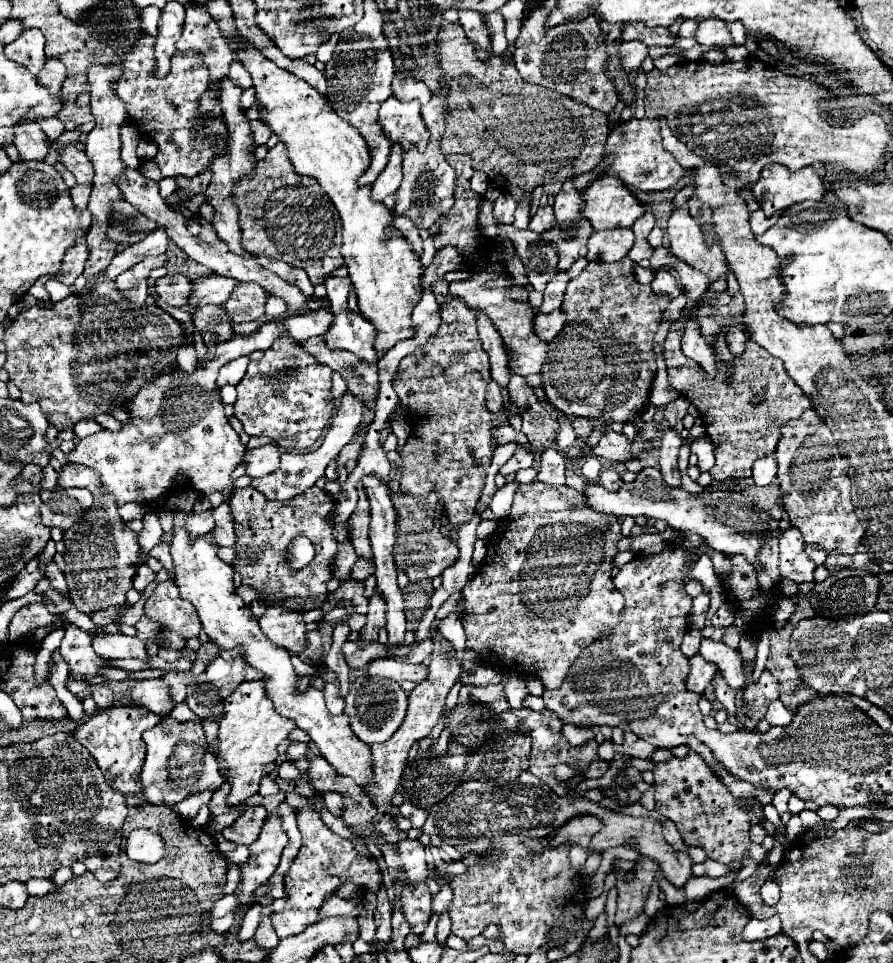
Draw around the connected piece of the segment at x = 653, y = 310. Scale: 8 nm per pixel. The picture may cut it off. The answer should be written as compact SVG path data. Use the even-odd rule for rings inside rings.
M623 257L615 263L589 263L583 273L569 281L561 311L567 321L563 331L549 343L547 361L543 363L543 391L547 401L563 411L565 415L603 419L607 423L613 421L629 421L641 417L649 403L651 383L657 371L655 353L653 353L653 337L659 327L659 319L663 309L667 307L667 297L657 297L649 285L641 285L633 273L633 261Z

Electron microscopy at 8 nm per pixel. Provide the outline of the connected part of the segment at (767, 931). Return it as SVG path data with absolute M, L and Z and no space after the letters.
M777 915L759 921L759 919L751 919L745 929L743 929L743 937L745 941L761 941L761 939L769 939L773 935L781 933L781 919Z

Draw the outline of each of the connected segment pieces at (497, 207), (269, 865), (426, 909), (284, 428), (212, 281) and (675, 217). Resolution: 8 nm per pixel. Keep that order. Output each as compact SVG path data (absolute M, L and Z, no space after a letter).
M503 193L503 195L499 195L499 199L493 205L493 215L495 215L497 223L513 223L515 209L517 209L517 203L513 201L513 197L509 197L509 193Z
M273 813L267 817L259 841L249 845L249 859L241 865L241 885L235 889L237 909L241 909L241 913L259 903L255 891L275 873L285 845L287 835L281 829L281 819Z
M405 889L401 893L401 907L403 907L403 915L407 919L407 923L411 925L413 933L423 933L429 917L431 917L431 891L429 891L429 899L419 899L423 897L419 891L415 889Z
M282 333L263 359L249 363L245 377L237 385L235 417L243 423L247 435L271 437L287 451L307 451L317 445L335 415L331 373L327 365L307 355L288 333Z
M209 275L209 277L197 277L193 283L193 289L191 289L191 295L189 295L189 305L193 307L201 307L201 305L223 305L233 287L235 287L235 279L231 277L221 277L221 275Z
M679 207L671 213L667 235L671 243L671 255L675 255L679 261L703 271L709 281L717 281L719 277L729 275L729 267L725 257L721 257L721 249L713 245L709 249L705 245L705 235L701 233L701 221L695 217L689 217L687 207Z

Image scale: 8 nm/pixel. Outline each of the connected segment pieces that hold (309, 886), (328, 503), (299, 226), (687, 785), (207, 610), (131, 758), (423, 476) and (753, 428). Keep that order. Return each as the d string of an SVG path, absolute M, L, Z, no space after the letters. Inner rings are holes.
M307 803L303 809L295 809L295 813L297 813L299 829L303 833L303 847L284 878L285 909L281 913L271 915L273 929L279 939L297 935L307 925L315 923L319 919L321 905L326 899L334 896L345 881L363 887L363 891L377 891L383 881L379 865L375 865L369 855L361 855L351 841L333 833L321 821L321 815L313 803Z
M253 487L235 489L229 501L233 519L235 519L235 559L233 569L241 575L243 585L255 587L255 591L265 597L269 593L283 593L287 591L289 597L281 607L297 609L305 613L309 609L317 609L327 601L327 581L333 577L331 563L337 553L337 541L333 539L333 527L327 515L333 511L333 499L319 487L310 489L313 497L297 495L289 501L269 501L257 493ZM297 535L307 537L315 547L315 559L301 571L291 571L285 563L285 551L291 539Z
M277 143L263 161L259 161L249 179L243 179L241 193L235 199L239 209L241 245L251 255L281 259L287 265L307 271L313 285L343 265L341 261L341 219L317 179L293 173L285 145Z
M693 751L683 759L673 757L665 763L657 763L653 775L655 809L677 825L687 847L701 847L719 863L743 859L743 853L751 845L749 827L757 824L763 826L763 807L759 803L737 801L713 773L713 769Z
M173 513L175 515L175 539L171 543L171 555L175 565L175 583L179 587L179 593L183 599L191 601L207 637L215 641L221 649L233 649L241 647L241 655L245 661L263 673L265 677L265 695L273 701L279 715L295 721L299 729L303 729L311 741L319 747L321 755L335 767L337 775L345 775L355 779L359 787L365 787L365 781L369 781L369 747L361 745L357 737L353 737L353 731L349 727L349 717L345 715L331 715L325 707L323 691L309 687L307 695L297 693L297 675L291 665L291 655L279 645L273 645L263 631L259 629L257 619L253 617L249 605L241 601L241 597L235 595L233 585L233 569L231 565L223 563L217 557L217 545L211 543L209 533L201 535L195 543L189 543L189 533L185 531L185 519L191 513Z
M119 705L119 707L107 707L93 717L87 717L87 721L79 723L73 731L73 737L93 755L95 763L105 775L105 781L119 793L127 795L139 795L141 793L141 769L145 761L145 743L141 739L143 731L155 727L161 721L159 715L151 713L145 707L133 707L133 705Z
M453 299L441 311L441 325L433 341L429 341L419 353L407 355L401 359L399 377L393 383L393 389L399 395L401 407L409 411L409 419L413 419L413 433L401 449L403 457L403 475L401 475L401 491L425 497L431 491L439 495L445 503L445 511L449 515L451 529L459 529L465 521L471 519L475 505L483 493L487 467L493 457L493 423L491 413L485 405L485 387L491 381L489 373L489 357L481 345L475 315L461 305L461 301Z
M683 311L681 323L669 329L665 341L665 363L669 371L669 383L701 413L707 435L711 437L711 443L715 447L715 467L709 471L711 477L717 481L731 477L733 479L751 477L753 461L767 457L775 451L775 445L781 437L777 425L781 425L781 421L801 417L801 413L809 409L811 401L797 387L795 381L789 381L781 360L761 349L759 345L753 345L753 341L747 341L747 349L741 359L733 359L735 375L731 383L725 383L727 363L721 361L717 361L717 377L709 379L707 373L693 359L685 359L681 351L683 329L677 327L683 323L687 323L687 311ZM757 393L763 393L765 401L759 405L751 405L749 399Z

